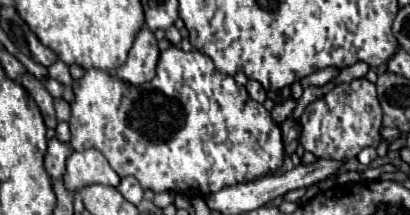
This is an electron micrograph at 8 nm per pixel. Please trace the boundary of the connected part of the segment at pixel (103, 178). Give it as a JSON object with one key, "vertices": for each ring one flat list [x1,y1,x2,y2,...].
{"vertices":[[86,149,80,153,74,151,70,155,70,159,66,161,64,187,70,193,78,193,80,189,94,185,94,183,118,187,120,177,110,167,110,163,102,157,100,151,96,151,96,149]]}

